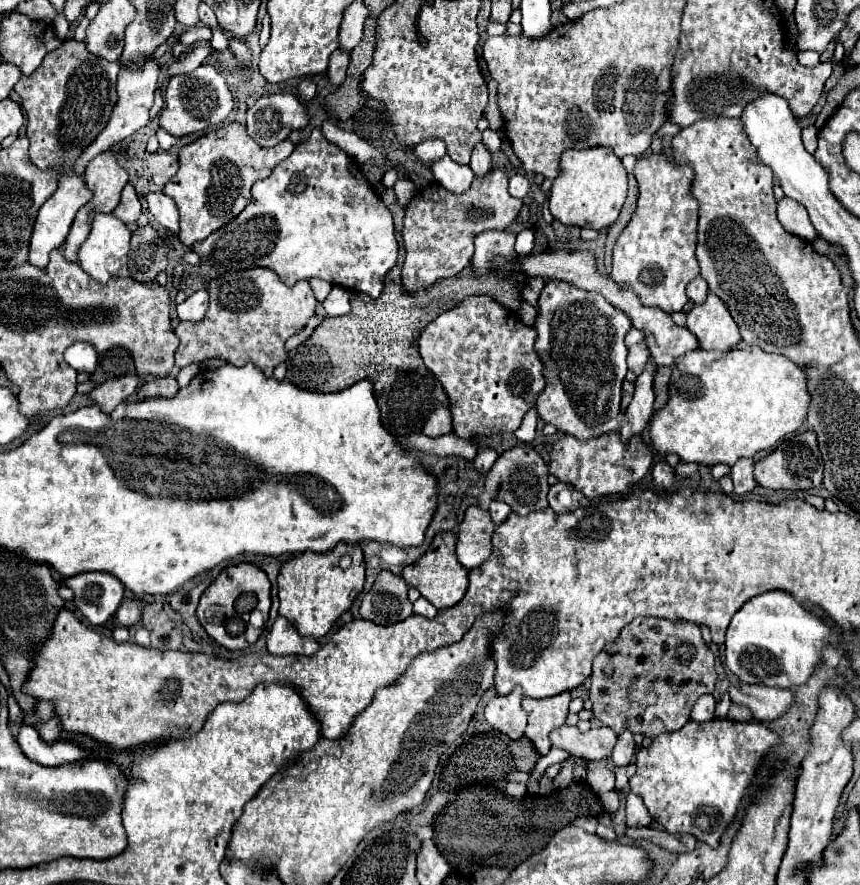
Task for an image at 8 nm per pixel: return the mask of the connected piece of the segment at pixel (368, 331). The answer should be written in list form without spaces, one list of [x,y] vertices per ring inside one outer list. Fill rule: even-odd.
[[[393,203],[389,205],[389,211],[395,223],[399,253],[395,267],[385,275],[385,289],[381,297],[375,301],[365,301],[357,297],[357,293],[353,293],[351,311],[343,317],[327,317],[303,345],[299,345],[295,351],[289,351],[285,365],[287,381],[315,393],[341,391],[361,379],[369,379],[377,393],[383,427],[389,433],[403,437],[409,433],[417,433],[425,417],[437,405],[447,405],[447,395],[441,383],[425,367],[419,355],[417,339],[425,325],[471,295],[489,295],[511,311],[519,311],[519,305],[523,303],[521,293],[527,281],[515,281],[513,275],[503,277],[491,273],[481,277],[451,277],[437,281],[425,291],[407,293],[401,285],[401,265],[405,259],[402,242],[403,207]]]

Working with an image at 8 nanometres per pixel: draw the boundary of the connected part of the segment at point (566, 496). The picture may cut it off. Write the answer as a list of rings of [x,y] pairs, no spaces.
[[[557,483],[549,489],[549,507],[555,513],[575,511],[575,509],[581,509],[581,507],[587,507],[587,505],[589,505],[589,501],[583,497],[583,493],[575,491],[567,483]]]

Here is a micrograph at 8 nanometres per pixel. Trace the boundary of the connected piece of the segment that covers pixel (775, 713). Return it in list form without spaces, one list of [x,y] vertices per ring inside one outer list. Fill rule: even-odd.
[[[731,685],[729,697],[731,703],[749,707],[753,717],[761,723],[771,723],[783,717],[795,703],[793,693],[787,689],[771,689],[757,685]]]

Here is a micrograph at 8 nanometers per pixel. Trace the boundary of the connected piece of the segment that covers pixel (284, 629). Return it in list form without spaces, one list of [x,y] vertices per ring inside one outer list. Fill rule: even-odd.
[[[279,617],[267,635],[267,651],[271,655],[305,655],[311,657],[319,651],[319,643],[311,637],[301,637],[295,627]]]

